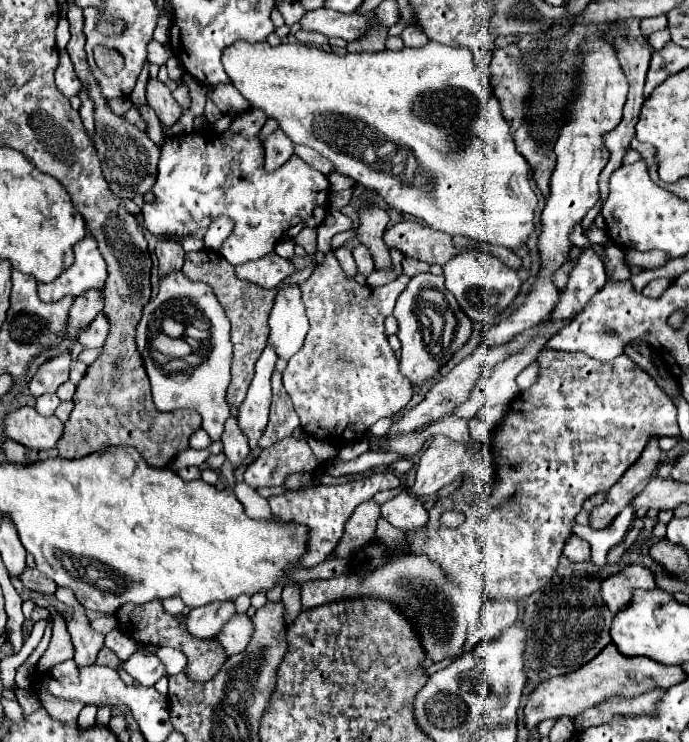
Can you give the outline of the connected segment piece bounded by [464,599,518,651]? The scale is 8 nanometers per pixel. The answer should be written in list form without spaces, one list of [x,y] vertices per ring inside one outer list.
[[[488,599],[484,605],[484,613],[476,629],[468,635],[464,643],[464,651],[474,647],[482,639],[492,639],[498,637],[514,619],[518,617],[518,603],[516,601],[494,601]]]

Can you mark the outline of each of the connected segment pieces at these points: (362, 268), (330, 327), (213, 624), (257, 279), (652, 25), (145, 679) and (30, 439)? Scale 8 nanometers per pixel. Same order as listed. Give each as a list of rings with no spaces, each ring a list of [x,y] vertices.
[[[358,245],[356,249],[352,249],[352,255],[356,259],[356,265],[358,265],[358,273],[362,275],[370,275],[374,271],[374,259],[372,259],[372,253],[370,249],[366,249],[364,245]]]
[[[328,253],[324,257],[324,263],[320,263],[312,273],[310,281],[300,285],[302,303],[310,319],[310,331],[306,335],[304,347],[288,361],[282,373],[282,381],[286,393],[294,403],[294,411],[300,417],[300,427],[308,435],[344,445],[364,437],[368,427],[378,419],[396,417],[410,401],[410,383],[400,375],[398,361],[384,333],[384,319],[392,315],[396,299],[406,289],[408,281],[410,277],[400,275],[396,281],[382,287],[360,285],[354,279],[348,279],[338,259],[334,259],[334,253]]]
[[[230,601],[202,605],[186,615],[186,629],[192,637],[212,639],[230,617],[234,617],[234,603]]]
[[[270,253],[262,259],[248,261],[248,263],[236,267],[236,275],[240,279],[246,279],[246,281],[256,283],[256,285],[266,287],[266,289],[276,287],[280,281],[284,281],[284,277],[292,275],[294,271],[296,271],[294,263],[278,257],[276,253]]]
[[[666,13],[662,17],[646,17],[642,19],[642,33],[644,35],[652,35],[654,31],[660,31],[660,29],[666,29],[668,27],[668,21],[666,21]]]
[[[136,651],[126,663],[124,663],[126,673],[130,673],[138,683],[152,687],[160,677],[166,677],[166,669],[160,663],[158,657],[146,655],[142,651]]]
[[[20,407],[6,417],[6,435],[34,451],[54,449],[62,429],[64,425],[58,417],[42,417],[34,407]]]

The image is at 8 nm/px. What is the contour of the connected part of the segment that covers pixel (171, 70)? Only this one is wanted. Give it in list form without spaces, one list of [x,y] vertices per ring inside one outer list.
[[[174,55],[167,61],[166,66],[168,70],[168,78],[173,81],[182,78],[185,73],[184,67],[182,67],[182,64],[176,57],[174,57]]]

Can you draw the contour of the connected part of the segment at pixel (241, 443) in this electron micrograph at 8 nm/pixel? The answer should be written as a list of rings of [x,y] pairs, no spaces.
[[[230,415],[230,419],[226,419],[224,433],[222,433],[222,443],[224,443],[224,455],[228,457],[228,461],[234,467],[238,467],[246,459],[246,455],[250,453],[248,439],[242,433],[242,429],[238,427],[238,419],[232,417],[232,415]]]

